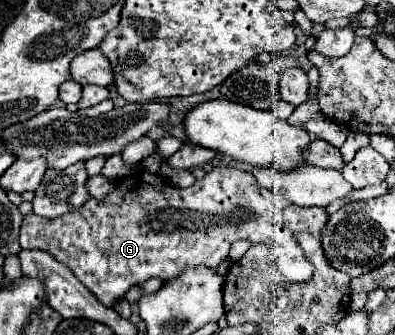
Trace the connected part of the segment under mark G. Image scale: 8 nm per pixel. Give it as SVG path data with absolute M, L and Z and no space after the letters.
M215 167L187 189L169 185L163 179L157 179L155 183L157 185L145 181L143 185L141 177L125 177L115 183L115 191L105 195L105 199L97 201L91 197L69 215L61 215L57 219L41 219L35 213L25 215L19 243L23 249L43 249L57 255L57 259L65 263L73 275L107 307L115 307L115 301L123 299L131 287L143 285L153 277L173 281L189 267L209 267L217 271L221 261L229 255L231 245L241 239L251 241L253 245L271 245L273 261L289 283L307 283L313 279L315 267L305 257L295 233L311 233L319 237L329 221L325 207L297 207L283 195L277 195L277 191L261 191L257 183L253 183L253 175L235 167Z

